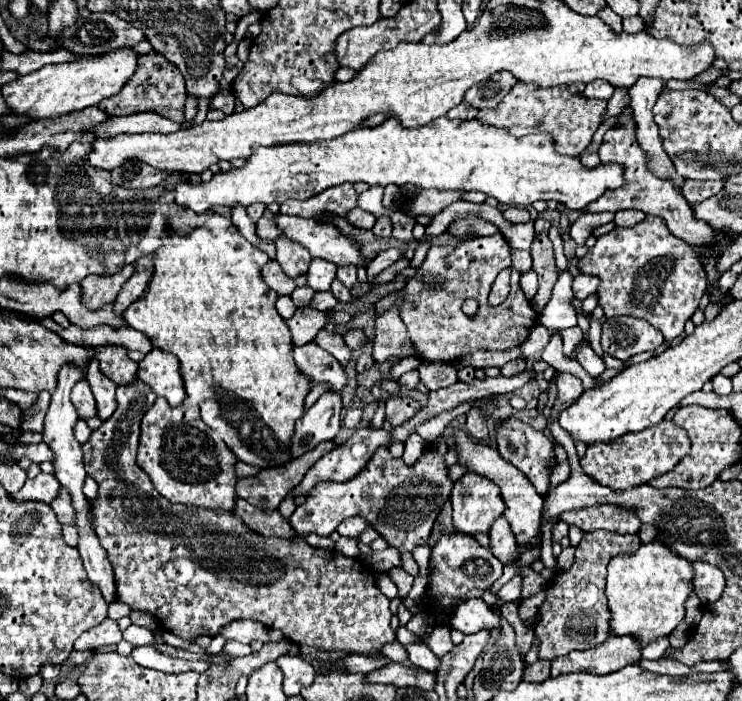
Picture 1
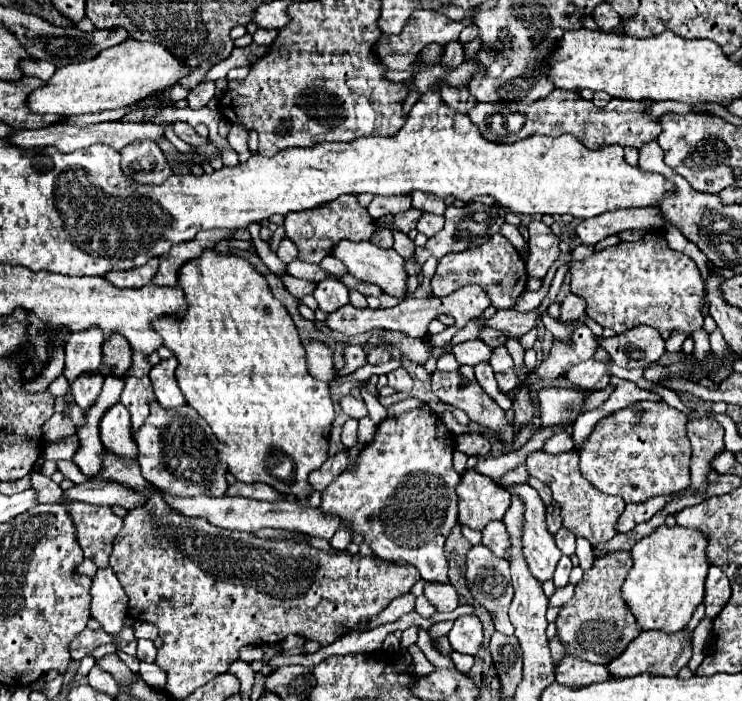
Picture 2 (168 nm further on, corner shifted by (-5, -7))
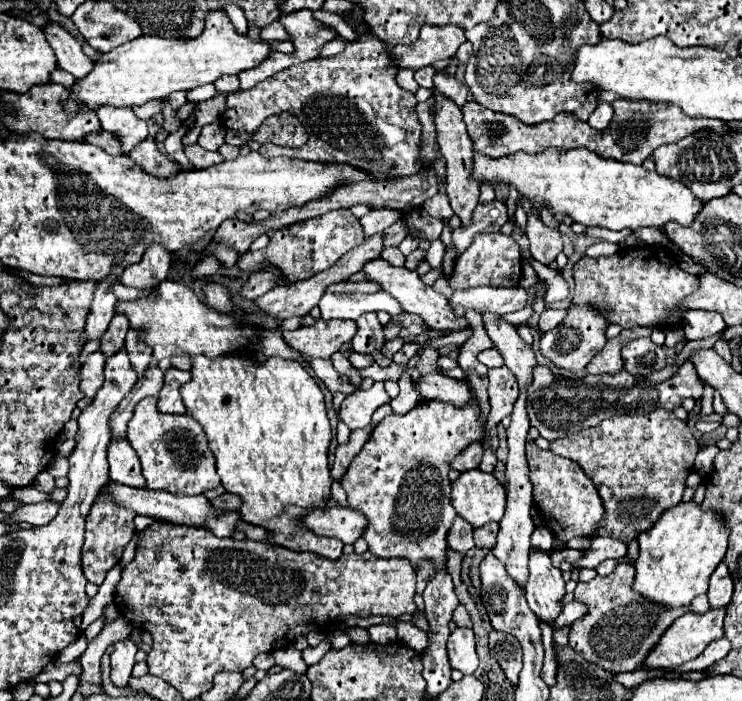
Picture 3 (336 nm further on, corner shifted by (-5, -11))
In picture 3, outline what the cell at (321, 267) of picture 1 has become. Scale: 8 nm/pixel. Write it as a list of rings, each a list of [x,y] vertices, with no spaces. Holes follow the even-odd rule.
[[[389,292],[375,294],[323,294],[321,302],[323,320],[357,320],[363,312],[387,312],[391,316],[403,314],[401,304]]]

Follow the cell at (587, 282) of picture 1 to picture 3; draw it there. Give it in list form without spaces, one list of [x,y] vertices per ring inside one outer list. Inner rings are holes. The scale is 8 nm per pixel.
[[[545,310],[541,316],[539,316],[539,322],[537,322],[537,328],[541,332],[547,332],[547,330],[553,330],[563,318],[565,318],[565,310]]]

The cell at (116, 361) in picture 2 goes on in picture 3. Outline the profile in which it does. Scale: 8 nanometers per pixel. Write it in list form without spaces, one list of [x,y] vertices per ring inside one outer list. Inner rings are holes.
[[[119,312],[113,316],[107,332],[103,334],[101,338],[101,352],[105,358],[111,358],[113,354],[117,354],[123,344],[125,344],[125,334],[129,330],[129,324],[127,324],[127,316],[119,316]]]

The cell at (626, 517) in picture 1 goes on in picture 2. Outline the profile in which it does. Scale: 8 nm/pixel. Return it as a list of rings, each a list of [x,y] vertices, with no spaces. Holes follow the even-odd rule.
[[[543,450],[531,452],[527,456],[527,470],[531,476],[539,478],[551,488],[553,500],[561,504],[563,526],[571,530],[575,536],[587,538],[595,546],[601,542],[609,542],[617,534],[615,524],[623,514],[625,500],[619,496],[609,496],[605,492],[599,492],[591,482],[587,482],[579,472],[579,454],[575,450],[557,454],[557,456],[551,456]]]

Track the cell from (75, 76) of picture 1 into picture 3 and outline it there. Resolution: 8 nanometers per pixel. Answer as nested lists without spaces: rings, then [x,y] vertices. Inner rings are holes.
[[[223,10],[209,12],[205,16],[203,32],[193,40],[169,40],[163,36],[139,36],[127,44],[117,46],[113,52],[103,54],[101,60],[95,64],[93,72],[89,76],[85,76],[83,80],[75,82],[75,86],[71,88],[71,98],[65,102],[65,110],[77,112],[77,108],[81,104],[91,108],[91,110],[97,106],[103,106],[103,104],[141,106],[149,100],[161,100],[161,98],[165,98],[177,90],[193,90],[197,86],[215,82],[219,76],[225,76],[225,74],[239,74],[243,70],[251,70],[273,54],[273,48],[261,46],[261,42],[263,40],[253,42],[247,34],[239,34]]]

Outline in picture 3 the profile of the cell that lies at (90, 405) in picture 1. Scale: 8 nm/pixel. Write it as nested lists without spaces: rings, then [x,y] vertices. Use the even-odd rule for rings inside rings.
[[[93,352],[89,360],[81,368],[81,392],[89,398],[95,396],[95,392],[103,386],[103,366],[105,366],[105,356],[103,352]]]

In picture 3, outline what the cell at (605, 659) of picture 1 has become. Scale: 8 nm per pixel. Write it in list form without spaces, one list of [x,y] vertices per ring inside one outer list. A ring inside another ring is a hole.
[[[709,608],[705,614],[687,612],[685,616],[677,618],[673,622],[673,626],[663,634],[663,638],[659,640],[659,644],[647,656],[645,668],[663,668],[663,670],[667,670],[667,668],[675,668],[675,666],[679,666],[683,662],[689,662],[689,660],[697,658],[707,648],[709,642],[719,640],[719,638],[725,636],[723,618],[725,618],[725,608],[719,608],[719,610]]]

